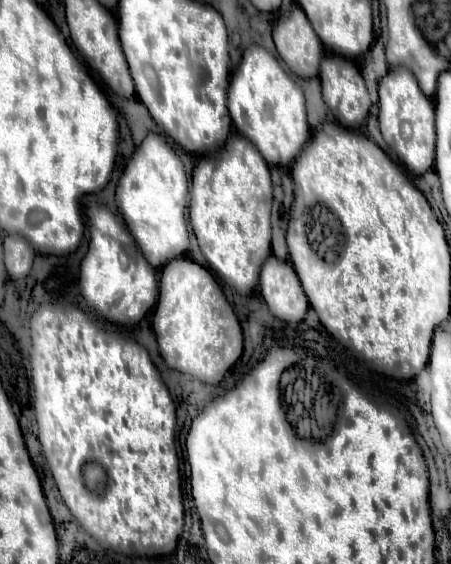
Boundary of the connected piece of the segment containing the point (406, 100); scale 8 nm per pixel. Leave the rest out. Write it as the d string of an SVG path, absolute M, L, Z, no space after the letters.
M404 66L390 68L388 74L380 80L380 130L386 144L396 152L396 156L406 164L414 174L424 174L434 164L434 104L428 96L422 94L414 74Z

